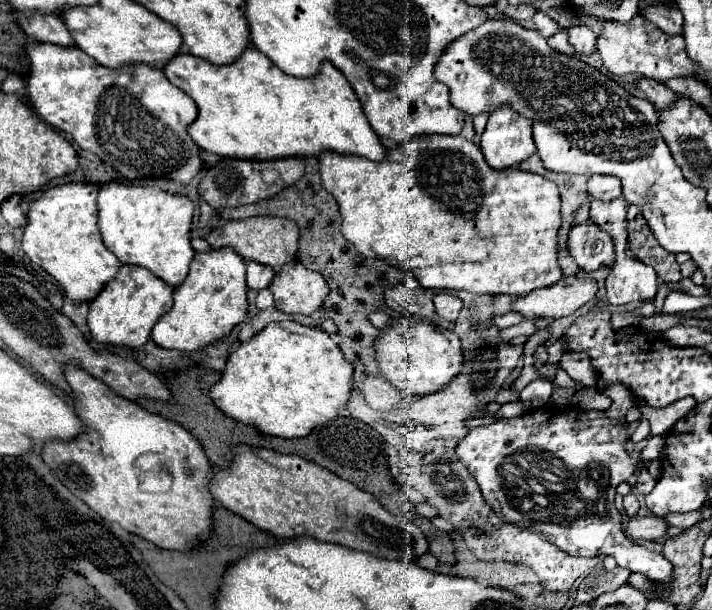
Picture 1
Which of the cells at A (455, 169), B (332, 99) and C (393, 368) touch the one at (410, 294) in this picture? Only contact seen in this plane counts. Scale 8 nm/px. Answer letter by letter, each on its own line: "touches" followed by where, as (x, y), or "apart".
A: touches (418, 281)
B: apart
C: touches (418, 316)

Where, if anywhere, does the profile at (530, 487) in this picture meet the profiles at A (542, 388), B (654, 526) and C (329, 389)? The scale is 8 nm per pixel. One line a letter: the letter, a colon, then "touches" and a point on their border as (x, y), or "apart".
A: touches (537, 408)
B: touches (626, 535)
C: apart

